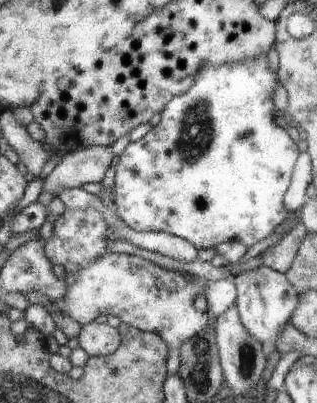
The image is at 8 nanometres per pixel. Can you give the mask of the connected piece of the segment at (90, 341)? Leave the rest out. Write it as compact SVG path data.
M88 322L80 328L79 348L90 357L106 357L113 354L121 344L122 336L109 323Z

